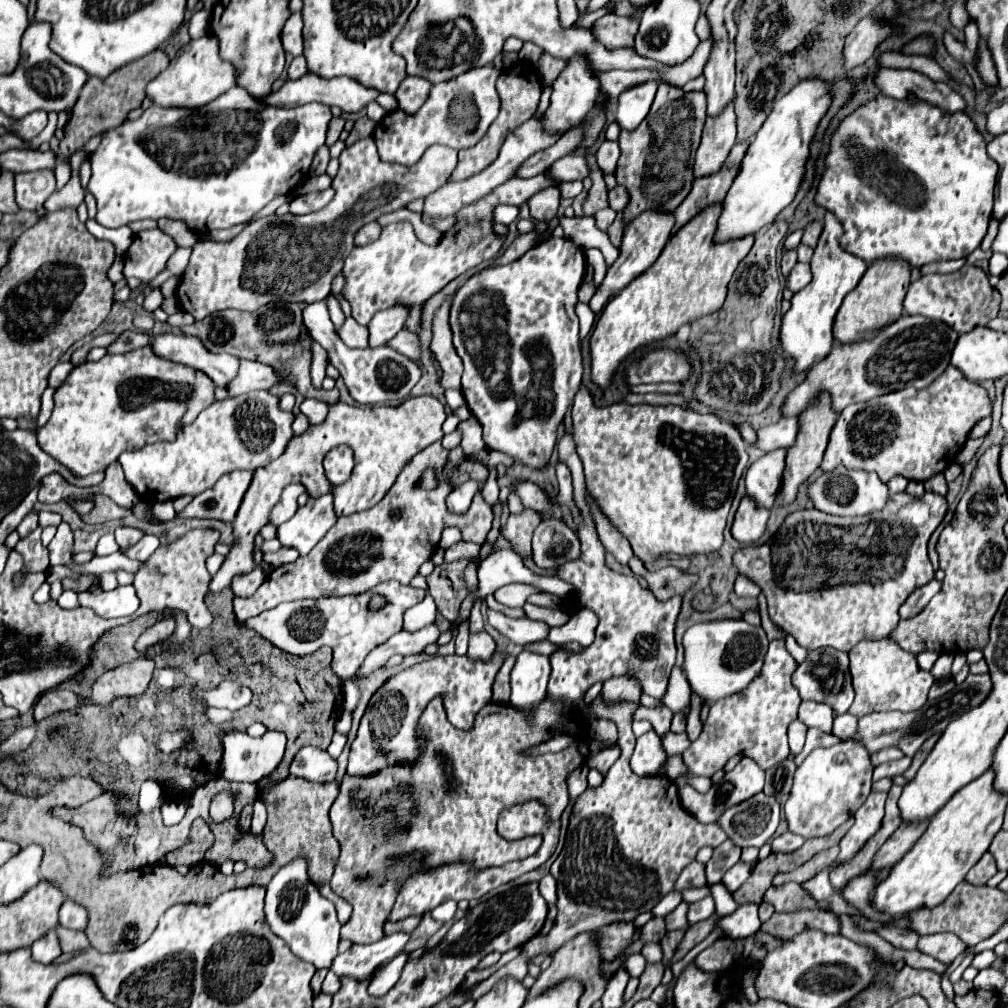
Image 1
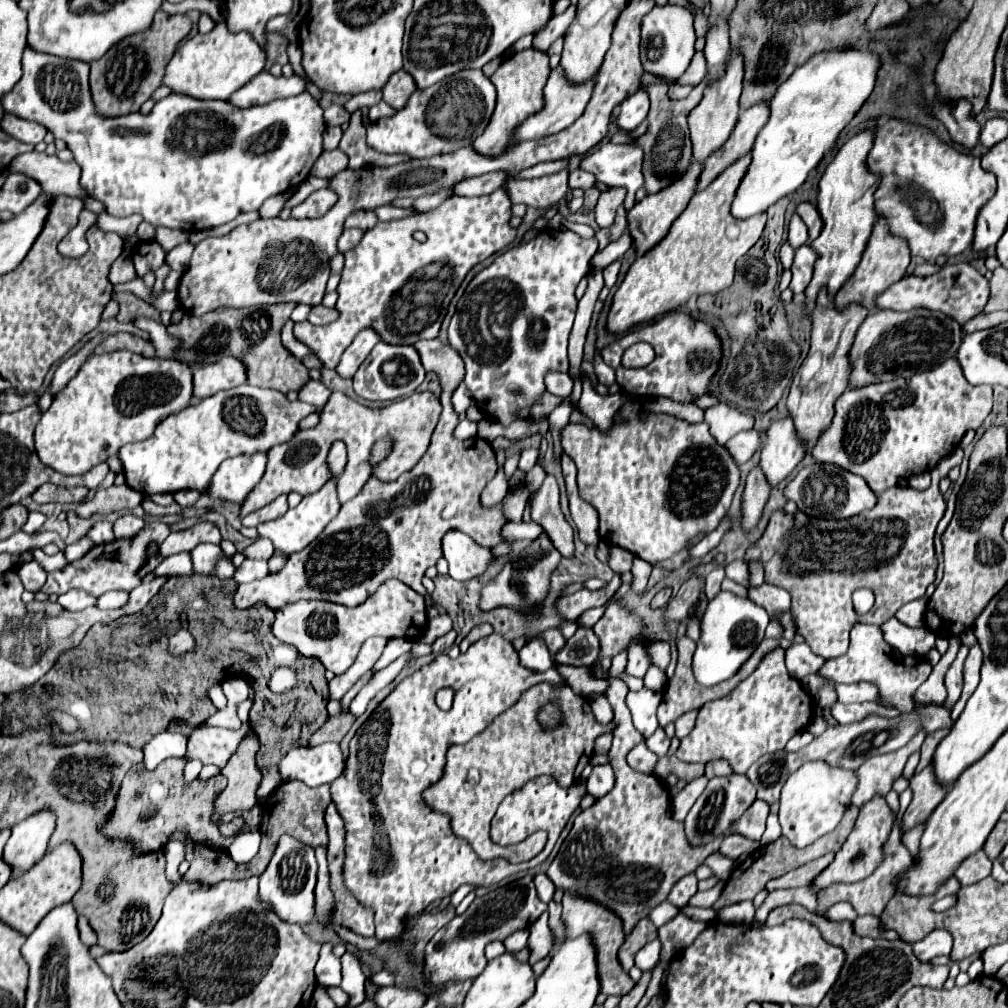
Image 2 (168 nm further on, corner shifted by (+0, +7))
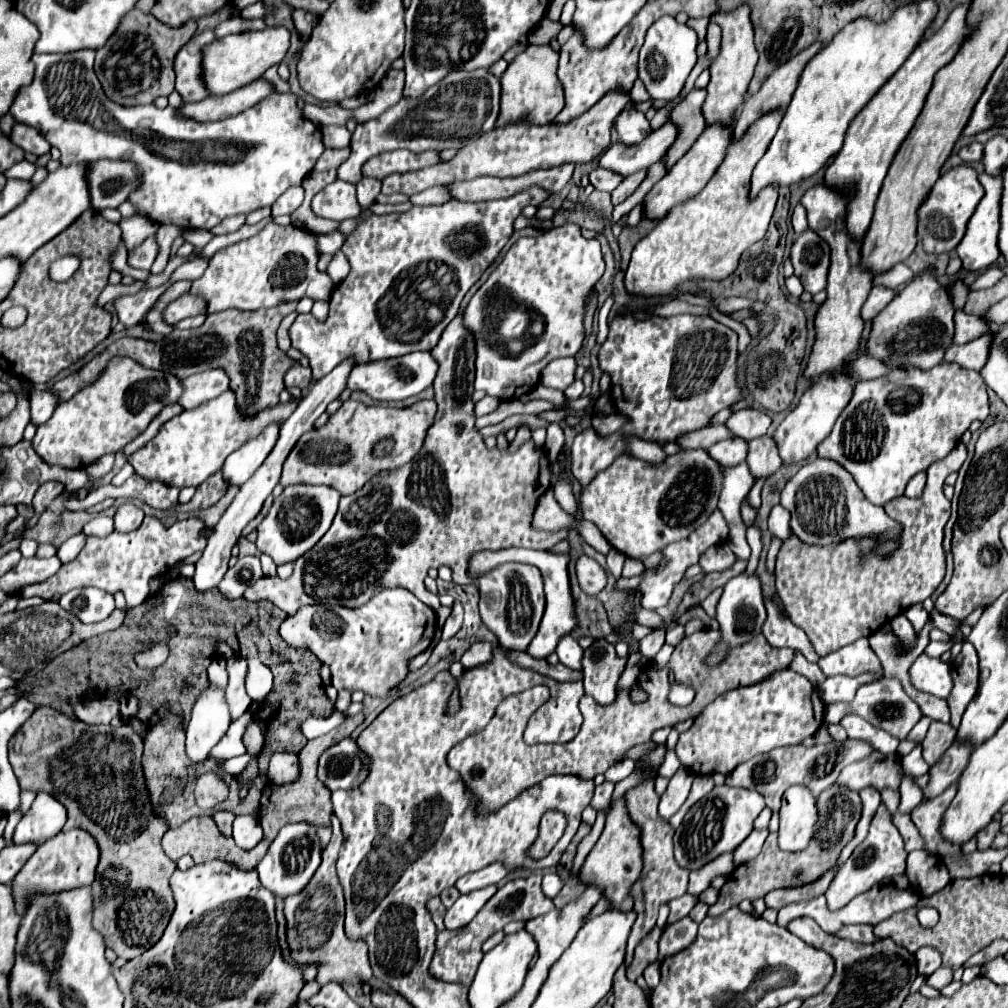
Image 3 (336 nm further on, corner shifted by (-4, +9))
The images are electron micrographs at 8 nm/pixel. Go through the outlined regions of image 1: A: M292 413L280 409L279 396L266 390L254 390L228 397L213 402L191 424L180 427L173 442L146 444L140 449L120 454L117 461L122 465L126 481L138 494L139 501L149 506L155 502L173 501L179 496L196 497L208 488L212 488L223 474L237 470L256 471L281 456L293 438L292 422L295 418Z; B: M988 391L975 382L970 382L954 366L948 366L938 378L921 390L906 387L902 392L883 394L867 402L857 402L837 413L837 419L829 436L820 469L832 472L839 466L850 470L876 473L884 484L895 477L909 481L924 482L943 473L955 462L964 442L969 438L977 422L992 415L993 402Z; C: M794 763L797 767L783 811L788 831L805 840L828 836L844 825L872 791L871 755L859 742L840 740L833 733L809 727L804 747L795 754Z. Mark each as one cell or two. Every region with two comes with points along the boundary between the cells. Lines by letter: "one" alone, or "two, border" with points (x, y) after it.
A: one
B: one
C: two, border (840, 740), (829, 746), (816, 747), (797, 766)

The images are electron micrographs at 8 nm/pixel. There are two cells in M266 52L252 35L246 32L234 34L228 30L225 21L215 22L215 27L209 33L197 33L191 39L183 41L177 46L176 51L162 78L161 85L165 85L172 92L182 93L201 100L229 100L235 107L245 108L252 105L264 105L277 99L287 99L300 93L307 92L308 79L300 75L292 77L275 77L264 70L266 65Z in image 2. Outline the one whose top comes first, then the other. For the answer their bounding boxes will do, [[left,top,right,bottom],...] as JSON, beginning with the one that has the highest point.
[[161,21,266,100],[229,70,308,108]]

